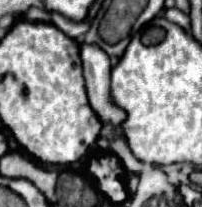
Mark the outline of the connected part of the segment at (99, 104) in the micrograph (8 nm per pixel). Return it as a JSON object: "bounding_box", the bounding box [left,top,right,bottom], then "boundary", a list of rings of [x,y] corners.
{"bounding_box":[80,41,126,127],"boundary":[[[80,41],[80,57],[84,67],[86,93],[92,109],[102,121],[110,121],[114,127],[120,127],[126,115],[112,103],[110,97],[112,59],[98,45],[88,45],[86,41]]]}

